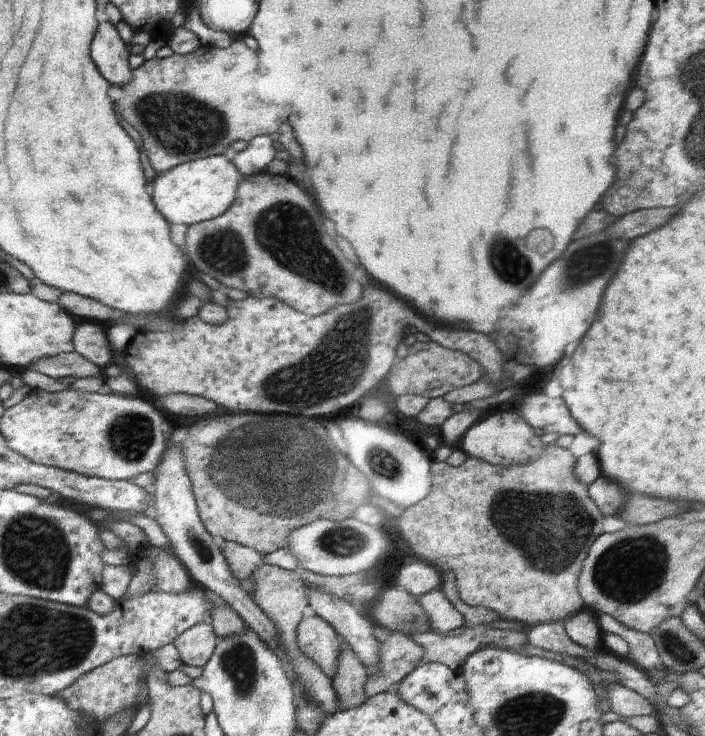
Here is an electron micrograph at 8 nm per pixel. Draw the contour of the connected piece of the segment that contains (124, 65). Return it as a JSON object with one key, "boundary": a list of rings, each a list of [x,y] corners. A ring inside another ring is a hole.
{"boundary":[[[101,23],[101,26],[98,36],[94,36],[94,60],[98,60],[98,68],[106,72],[110,84],[126,86],[132,80],[128,65],[130,47],[119,37],[112,23]]]}

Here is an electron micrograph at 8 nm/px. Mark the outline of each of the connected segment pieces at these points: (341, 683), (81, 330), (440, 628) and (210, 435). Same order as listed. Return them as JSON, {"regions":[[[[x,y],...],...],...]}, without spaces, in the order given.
{"regions":[[[[344,644],[332,684],[338,698],[337,710],[358,708],[365,701],[366,668]]],[[[92,321],[80,322],[73,338],[75,351],[98,365],[102,370],[112,364],[112,345],[100,324]]],[[[440,590],[430,591],[418,600],[429,616],[432,632],[448,635],[465,624],[465,617]]],[[[220,414],[202,418],[188,428],[187,439],[180,444],[185,469],[192,483],[199,517],[213,537],[222,536],[226,541],[240,543],[266,555],[286,548],[293,530],[313,520],[346,520],[360,505],[374,500],[366,476],[352,466],[333,442],[330,446],[328,432],[320,420],[298,415]]]]}

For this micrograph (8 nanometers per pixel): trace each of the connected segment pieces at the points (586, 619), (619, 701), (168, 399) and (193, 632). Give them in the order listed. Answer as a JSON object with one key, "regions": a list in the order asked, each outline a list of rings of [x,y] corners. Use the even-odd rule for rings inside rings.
{"regions":[[[[586,608],[570,615],[564,620],[563,625],[570,640],[589,651],[596,650],[604,635],[597,623],[597,616]]],[[[609,683],[609,703],[611,710],[620,716],[627,717],[656,717],[657,710],[646,698],[618,683]]],[[[186,394],[164,395],[158,398],[160,406],[164,406],[166,412],[172,412],[176,416],[188,416],[188,418],[202,418],[212,412],[216,412],[216,404],[210,400],[204,400],[200,396],[186,396]]],[[[210,621],[191,626],[171,643],[178,649],[181,661],[188,666],[204,666],[218,640]]]]}

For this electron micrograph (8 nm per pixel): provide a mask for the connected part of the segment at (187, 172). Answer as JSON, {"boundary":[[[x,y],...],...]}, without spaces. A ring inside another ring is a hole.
{"boundary":[[[214,155],[201,159],[191,160],[171,168],[165,173],[158,174],[151,182],[152,200],[158,212],[169,222],[189,227],[202,221],[207,221],[220,216],[234,202],[239,182],[243,174],[234,166],[230,155]]]}

